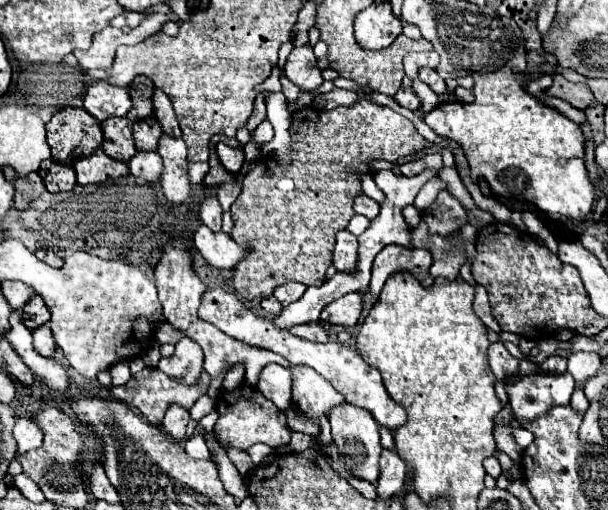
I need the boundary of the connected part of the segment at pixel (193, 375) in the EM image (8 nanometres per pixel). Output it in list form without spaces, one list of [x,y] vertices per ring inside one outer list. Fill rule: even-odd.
[[[182,337],[176,345],[176,351],[168,359],[160,359],[158,369],[166,373],[168,377],[176,379],[178,383],[194,385],[199,380],[203,371],[204,355],[198,343],[190,341],[188,337]]]

